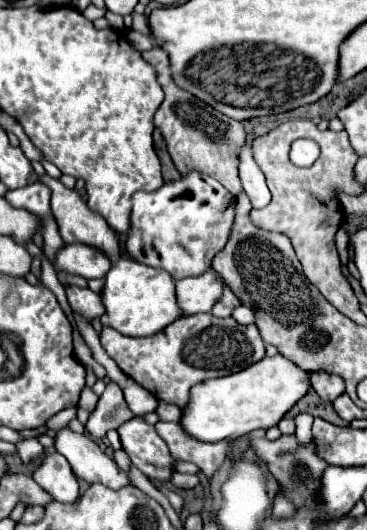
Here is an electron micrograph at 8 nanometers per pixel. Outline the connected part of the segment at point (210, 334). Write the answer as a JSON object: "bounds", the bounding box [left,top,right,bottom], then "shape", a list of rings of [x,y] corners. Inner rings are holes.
{"bounds":[100,313,264,407],"shape":[[[212,313],[186,315],[152,337],[126,337],[112,327],[102,327],[100,343],[116,365],[156,399],[186,407],[190,389],[210,377],[238,373],[264,359],[264,343],[256,325],[240,325],[232,317],[220,319]]]}

